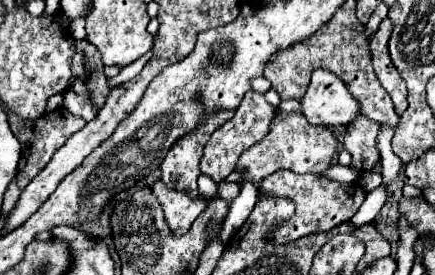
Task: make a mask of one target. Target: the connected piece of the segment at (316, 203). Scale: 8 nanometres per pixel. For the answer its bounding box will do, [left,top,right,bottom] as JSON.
[258,171,366,243]

